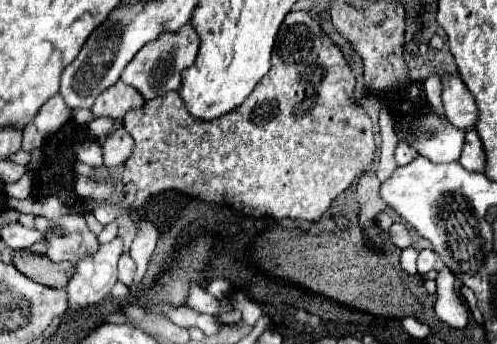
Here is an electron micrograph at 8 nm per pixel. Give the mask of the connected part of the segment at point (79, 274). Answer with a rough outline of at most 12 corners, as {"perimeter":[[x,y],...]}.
{"perimeter":[[122,238],[74,264],[68,314],[96,304],[118,280]]}

